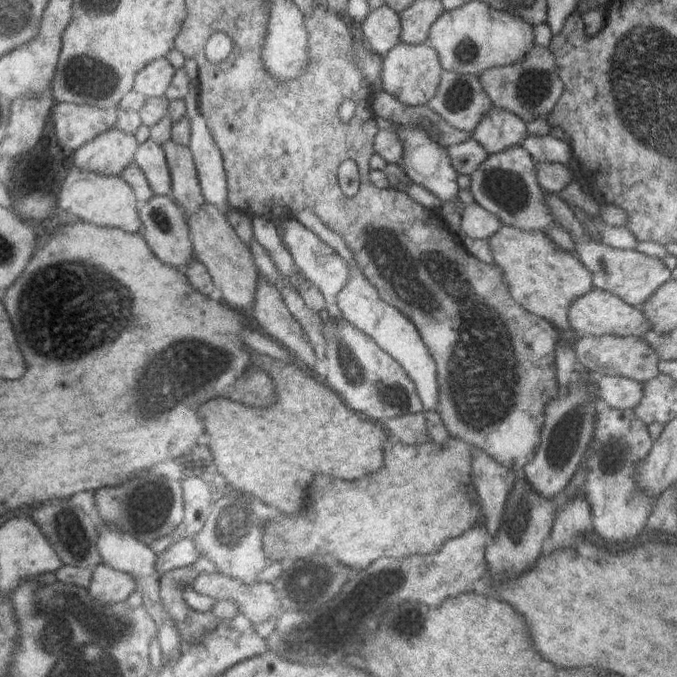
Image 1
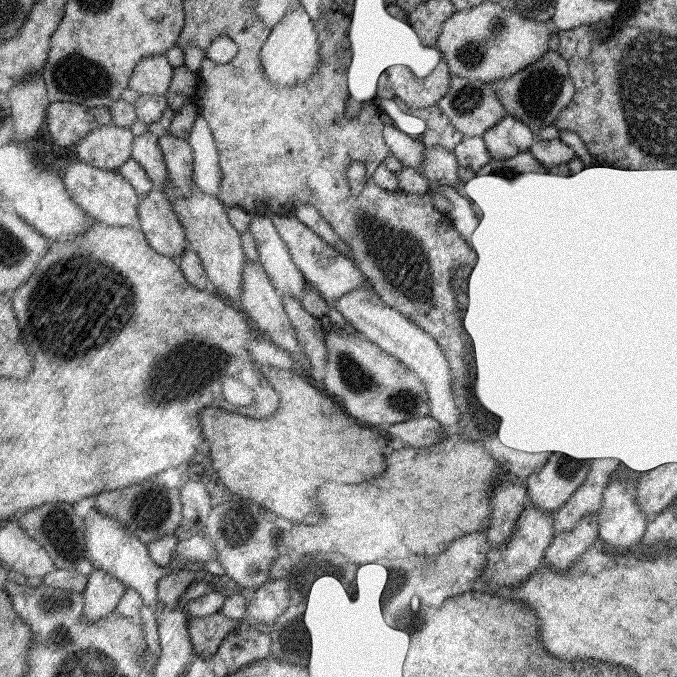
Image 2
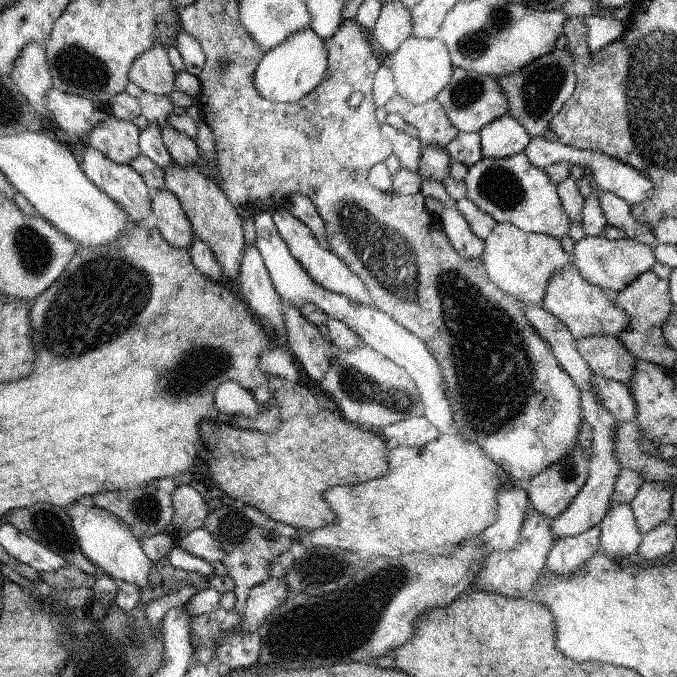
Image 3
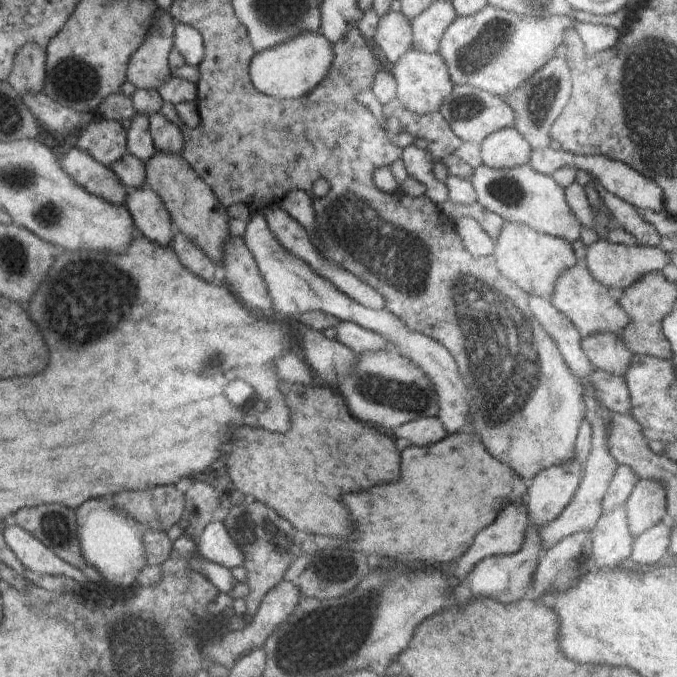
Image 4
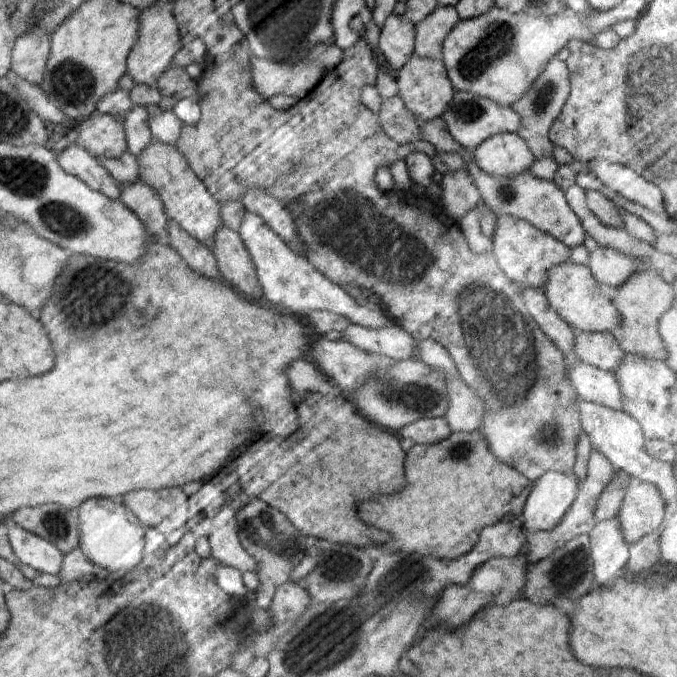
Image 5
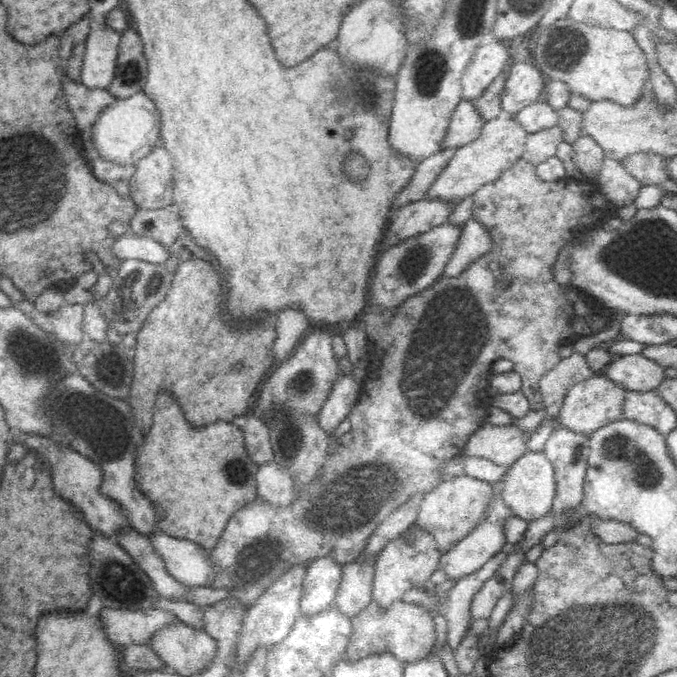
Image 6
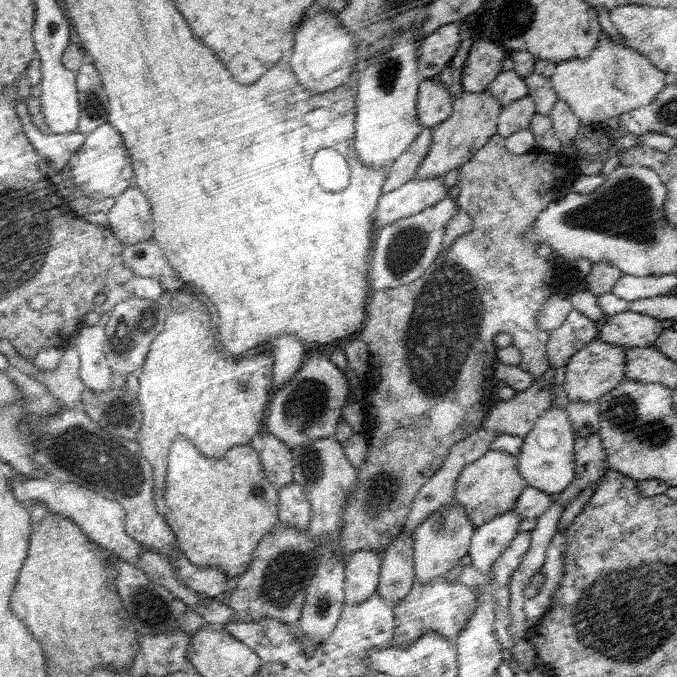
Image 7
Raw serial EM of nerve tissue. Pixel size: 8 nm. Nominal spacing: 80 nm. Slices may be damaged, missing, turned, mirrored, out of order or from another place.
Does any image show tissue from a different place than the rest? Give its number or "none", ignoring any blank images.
none

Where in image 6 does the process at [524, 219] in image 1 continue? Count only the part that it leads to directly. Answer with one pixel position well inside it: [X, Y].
[485, 540]

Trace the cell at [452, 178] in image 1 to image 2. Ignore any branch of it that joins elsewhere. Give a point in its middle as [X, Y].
[440, 166]

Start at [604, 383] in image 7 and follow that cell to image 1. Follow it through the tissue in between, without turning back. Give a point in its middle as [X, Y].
[412, 74]

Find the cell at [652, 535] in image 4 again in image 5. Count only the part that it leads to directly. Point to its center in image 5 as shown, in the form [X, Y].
[643, 556]

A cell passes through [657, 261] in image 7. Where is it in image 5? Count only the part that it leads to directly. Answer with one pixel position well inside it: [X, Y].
[284, 15]

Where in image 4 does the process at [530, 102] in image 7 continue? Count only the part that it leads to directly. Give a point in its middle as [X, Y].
[168, 138]

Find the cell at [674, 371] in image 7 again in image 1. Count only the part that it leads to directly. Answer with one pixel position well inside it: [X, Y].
[417, 21]

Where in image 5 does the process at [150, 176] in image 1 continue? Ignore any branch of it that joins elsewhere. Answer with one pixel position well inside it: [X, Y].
[140, 137]

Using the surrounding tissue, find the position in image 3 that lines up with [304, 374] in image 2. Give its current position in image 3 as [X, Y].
[300, 378]

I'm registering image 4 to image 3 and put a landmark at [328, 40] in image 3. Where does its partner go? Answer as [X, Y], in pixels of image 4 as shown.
[327, 35]

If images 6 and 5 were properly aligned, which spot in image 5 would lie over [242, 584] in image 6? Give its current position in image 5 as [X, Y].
[574, 458]

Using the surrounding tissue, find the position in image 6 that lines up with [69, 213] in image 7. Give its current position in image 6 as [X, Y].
[92, 172]

